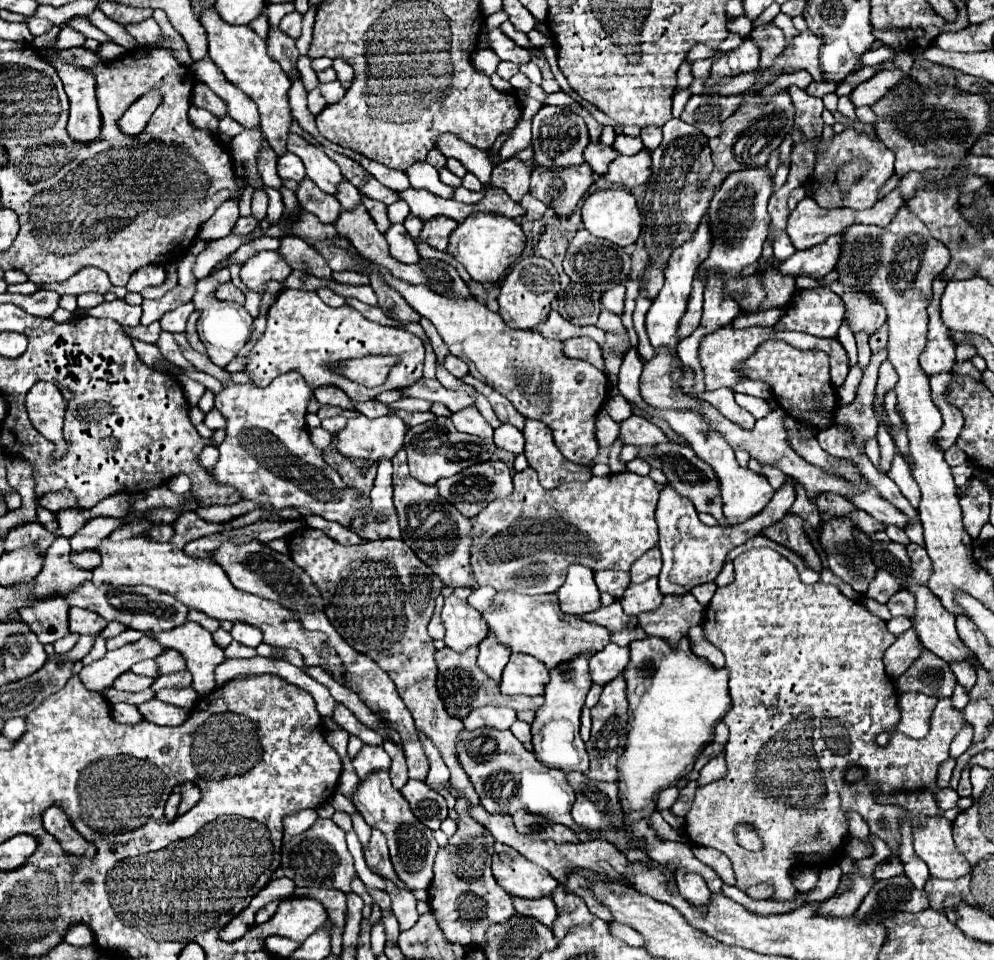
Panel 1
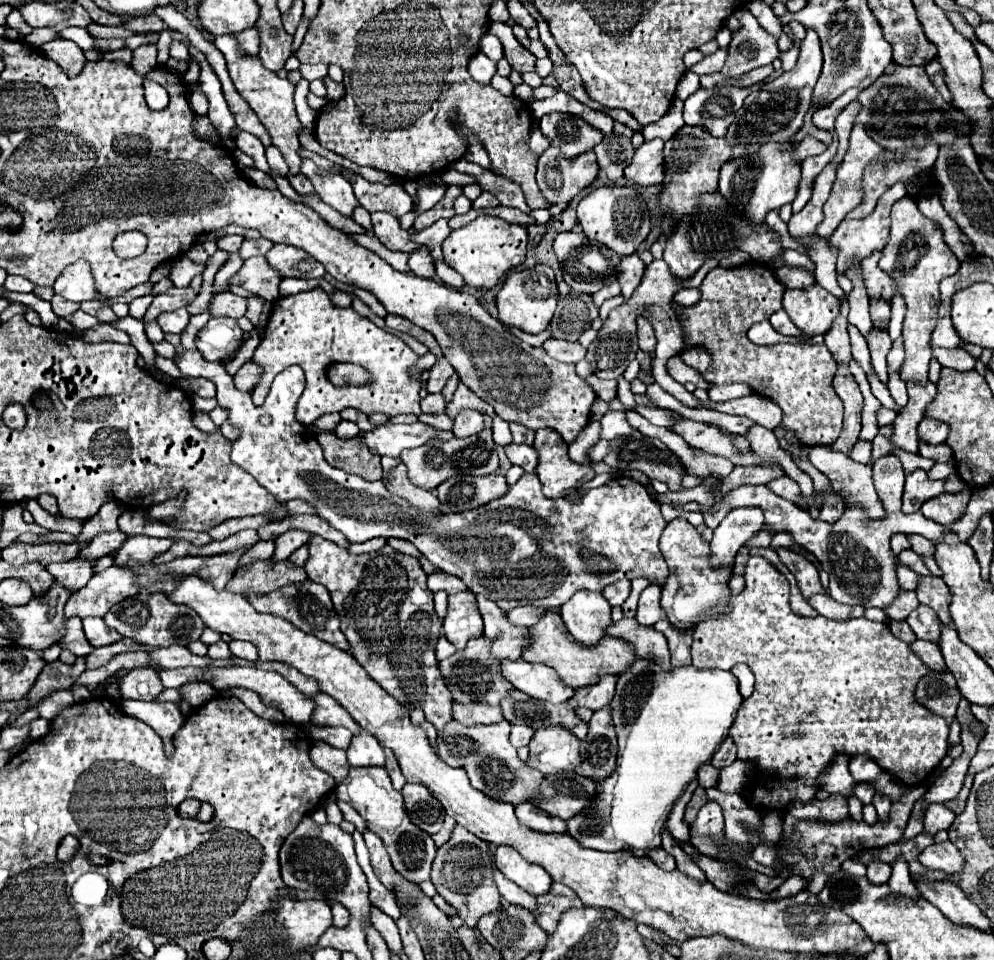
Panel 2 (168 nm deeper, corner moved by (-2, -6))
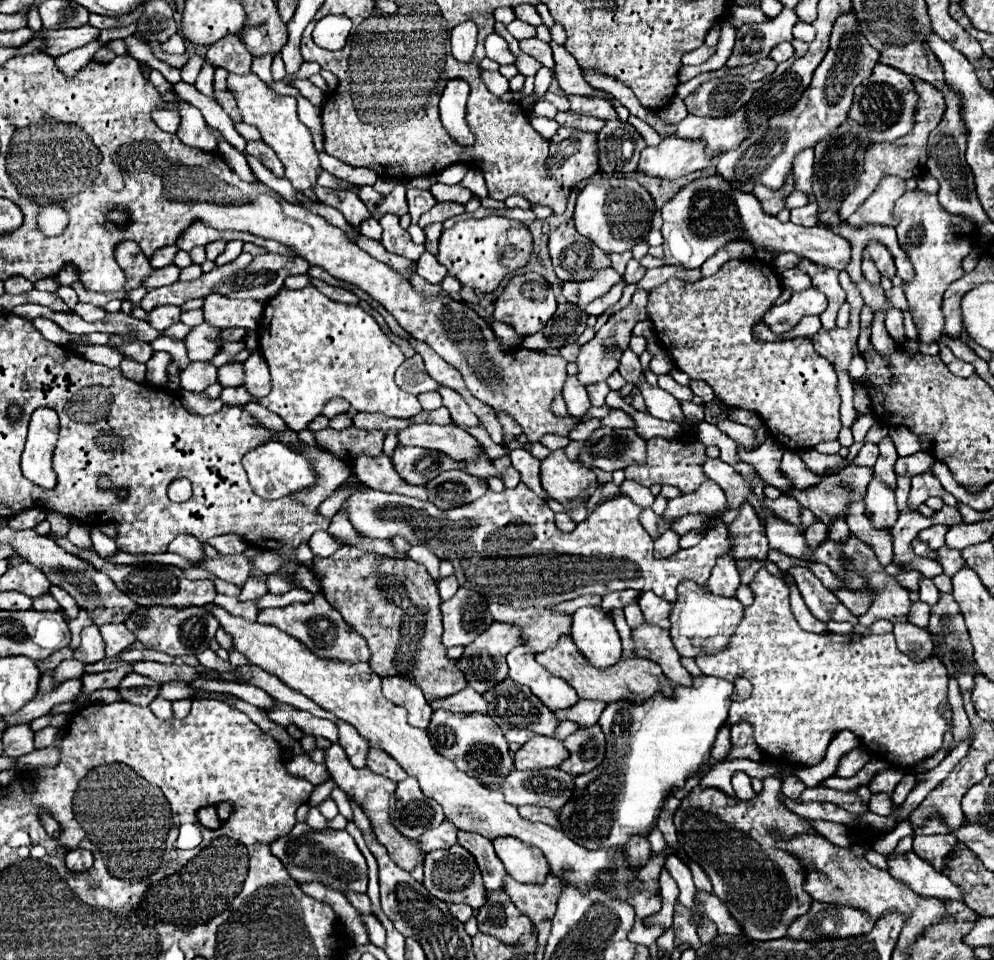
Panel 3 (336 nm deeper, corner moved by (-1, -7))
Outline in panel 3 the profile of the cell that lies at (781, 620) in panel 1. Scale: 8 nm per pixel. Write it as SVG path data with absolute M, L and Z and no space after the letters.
M761 568L749 586L755 594L755 602L745 608L745 616L731 636L729 646L713 656L701 654L695 662L707 676L717 676L727 682L747 678L753 684L753 692L745 702L731 704L729 722L749 722L763 754L785 766L815 766L823 760L831 738L845 728L855 732L871 752L885 756L885 760L897 768L911 768L941 750L947 720L943 720L937 708L947 702L949 678L939 658L931 656L925 662L911 660L911 656L899 652L893 634L843 636L805 632L789 608L789 588L781 578Z

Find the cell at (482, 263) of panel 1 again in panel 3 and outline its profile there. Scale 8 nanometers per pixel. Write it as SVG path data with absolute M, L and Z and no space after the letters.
M487 216L481 220L459 220L449 230L443 230L437 260L447 268L449 276L457 278L463 286L481 292L493 292L507 274L527 264L531 252L533 238L525 224L519 224L517 220L509 220L503 216Z

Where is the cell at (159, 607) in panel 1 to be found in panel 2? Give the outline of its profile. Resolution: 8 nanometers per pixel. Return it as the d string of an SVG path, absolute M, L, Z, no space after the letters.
M138 593L120 603L116 603L116 607L112 607L106 617L102 617L104 623L112 629L116 629L122 637L128 639L136 639L136 643L140 645L148 645L148 647L168 647L168 645L186 645L188 641L200 639L204 623L202 619L188 609L186 605L176 605L172 601L168 601L168 597L164 593Z

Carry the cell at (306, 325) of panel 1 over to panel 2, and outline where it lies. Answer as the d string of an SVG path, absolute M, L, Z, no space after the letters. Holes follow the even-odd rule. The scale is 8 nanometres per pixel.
M318 287L312 291L296 293L290 297L280 297L274 301L272 319L264 327L262 341L252 357L262 373L260 381L254 387L254 403L264 403L266 393L274 377L284 371L284 367L300 365L306 373L306 389L296 407L296 419L304 425L312 425L318 417L334 411L342 411L344 407L354 407L362 413L386 413L390 417L398 413L414 413L420 415L420 395L422 379L414 377L410 371L416 365L418 355L396 335L376 327L366 317L358 315L352 307L342 309L334 307L328 295ZM332 363L358 363L370 371L372 383L364 387L334 387L326 371Z

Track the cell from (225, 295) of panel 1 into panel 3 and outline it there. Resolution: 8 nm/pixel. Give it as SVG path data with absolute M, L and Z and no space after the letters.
M219 294L205 298L205 322L223 330L223 328L245 328L255 330L261 316L263 304L257 300L231 300Z

